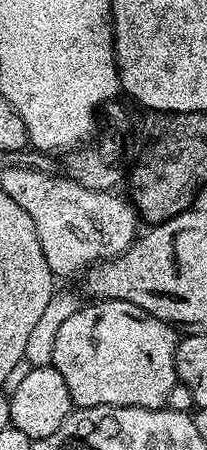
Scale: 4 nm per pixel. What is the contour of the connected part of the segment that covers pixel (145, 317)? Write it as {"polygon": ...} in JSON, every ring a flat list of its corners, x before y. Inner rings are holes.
{"polygon":[[96,300,88,302,92,304,80,306,70,318,63,322,55,335,51,367,62,374,62,382,66,382,66,390,70,390,70,398,76,408,93,408,94,406,122,406,123,408,163,408,169,403,172,391,177,391,176,379,176,345,178,343,177,329,171,324,154,318,154,314,146,314,142,306,134,306,134,302,122,302,121,300]]}

